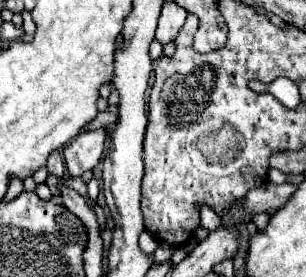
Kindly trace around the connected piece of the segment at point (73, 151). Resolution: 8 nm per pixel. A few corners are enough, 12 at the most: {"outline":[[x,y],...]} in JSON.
{"outline":[[106,129],[82,131],[64,147],[72,177],[92,171],[104,155]]}

